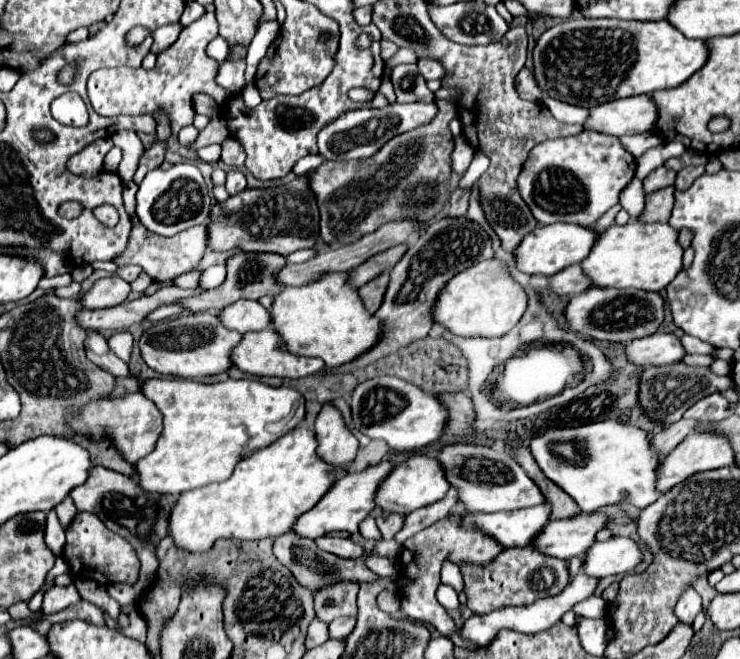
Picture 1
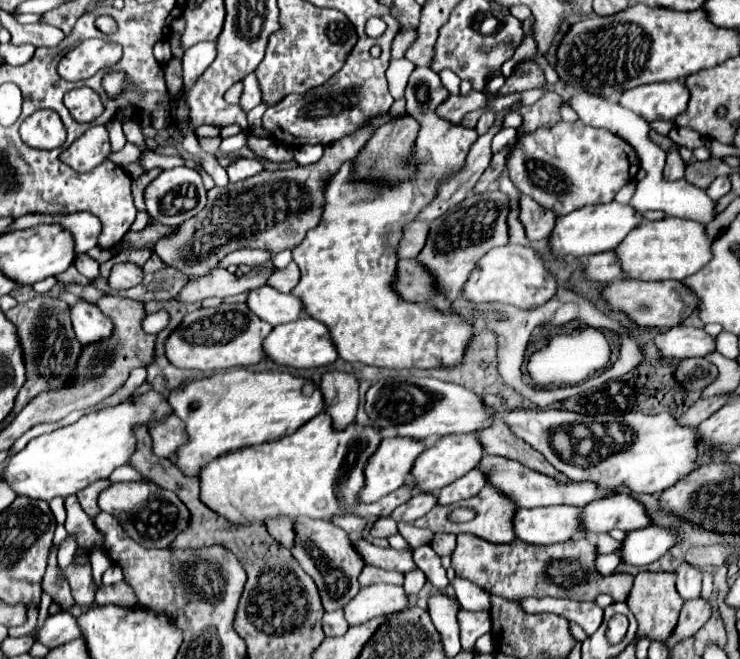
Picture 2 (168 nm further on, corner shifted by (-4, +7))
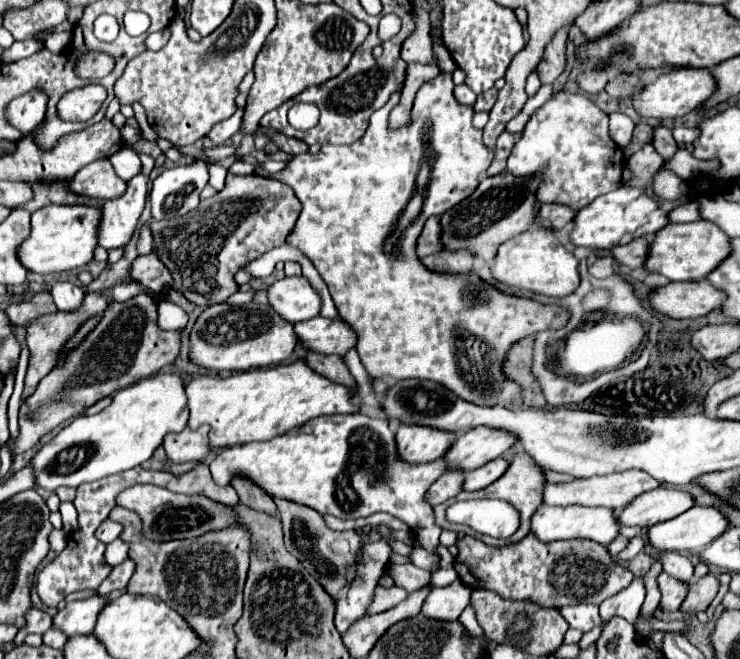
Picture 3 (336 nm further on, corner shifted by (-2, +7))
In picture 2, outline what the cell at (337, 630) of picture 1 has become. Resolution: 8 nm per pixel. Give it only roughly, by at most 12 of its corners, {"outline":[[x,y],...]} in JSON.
{"outline":[[373,584],[344,607],[348,625],[406,609],[398,585]]}

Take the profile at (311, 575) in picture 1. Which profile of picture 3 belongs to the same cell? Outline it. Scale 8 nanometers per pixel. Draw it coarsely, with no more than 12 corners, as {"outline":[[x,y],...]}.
{"outline":[[234,479],[244,505],[276,517],[274,499],[250,479]]}

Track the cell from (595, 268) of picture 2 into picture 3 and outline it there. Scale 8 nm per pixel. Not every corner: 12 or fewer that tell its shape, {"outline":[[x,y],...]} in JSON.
{"outline":[[646,237],[614,247],[618,265],[644,265],[650,241]]}

